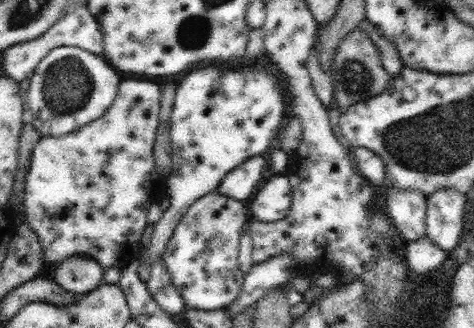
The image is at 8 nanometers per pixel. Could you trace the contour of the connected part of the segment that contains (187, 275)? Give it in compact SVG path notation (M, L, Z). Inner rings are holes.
M216 190L198 198L184 218L180 218L166 244L164 262L186 306L212 312L224 310L236 300L244 280L244 272L238 268L238 248L246 216L248 208L244 208L240 200L228 198Z

